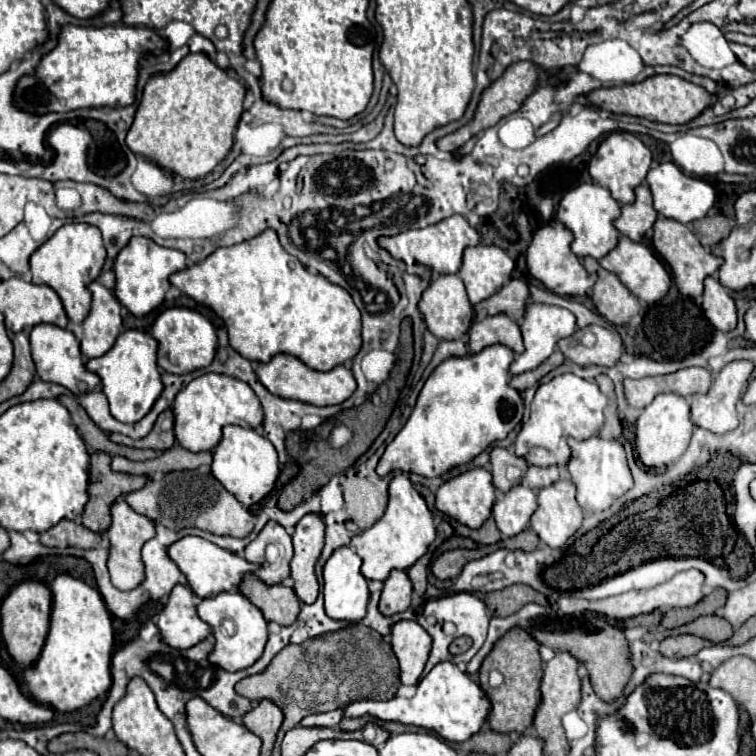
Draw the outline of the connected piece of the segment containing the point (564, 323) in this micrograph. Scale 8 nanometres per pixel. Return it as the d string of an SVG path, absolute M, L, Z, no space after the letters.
M532 301L526 307L526 315L524 315L524 319L520 323L520 331L522 331L522 337L524 337L526 351L522 355L518 355L514 359L514 363L510 365L512 375L526 373L526 371L532 371L534 367L540 367L552 355L552 351L556 349L556 343L560 339L564 339L564 337L570 337L576 331L576 317L570 311L562 309L562 307Z

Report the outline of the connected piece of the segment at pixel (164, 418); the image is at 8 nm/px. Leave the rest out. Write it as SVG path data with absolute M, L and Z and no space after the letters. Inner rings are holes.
M166 409L166 411L158 417L158 421L156 421L154 429L150 431L150 435L146 435L144 439L134 441L134 439L130 439L130 437L126 437L126 435L122 435L122 433L112 433L110 439L112 439L114 443L126 445L126 447L142 447L142 449L166 451L166 449L174 447L174 443L176 443L176 439L174 439L174 413L172 413L170 409Z

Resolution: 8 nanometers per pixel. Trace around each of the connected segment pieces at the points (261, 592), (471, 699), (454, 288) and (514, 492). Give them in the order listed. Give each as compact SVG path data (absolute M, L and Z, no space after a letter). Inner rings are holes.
M248 575L240 583L240 593L244 593L264 613L266 621L290 625L298 619L300 599L298 595L294 595L292 587L266 585L258 577Z
M444 661L438 663L418 685L416 695L412 699L392 697L390 701L354 701L344 709L344 717L362 717L372 715L382 721L400 721L404 725L416 725L430 731L436 731L446 741L466 741L474 733L478 733L488 721L490 699L482 691L478 683L474 683L464 671L458 669L456 663Z
M438 275L430 283L430 287L424 291L418 307L420 307L422 315L424 315L424 321L426 321L428 329L430 329L430 333L436 335L438 339L446 339L446 341L460 339L464 333L468 333L468 329L472 325L474 307L470 305L464 283L462 283L462 279L458 275Z
M516 485L504 493L492 507L492 515L502 537L516 537L522 533L528 527L528 521L536 507L536 493L530 487Z

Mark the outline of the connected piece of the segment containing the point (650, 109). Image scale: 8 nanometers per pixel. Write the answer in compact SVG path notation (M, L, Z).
M654 75L642 83L594 89L588 93L586 99L588 99L588 103L592 103L600 109L606 109L610 113L634 115L634 117L642 117L648 121L672 123L672 125L682 125L682 123L696 119L704 109L708 109L714 103L714 97L704 87L694 85L676 75Z

